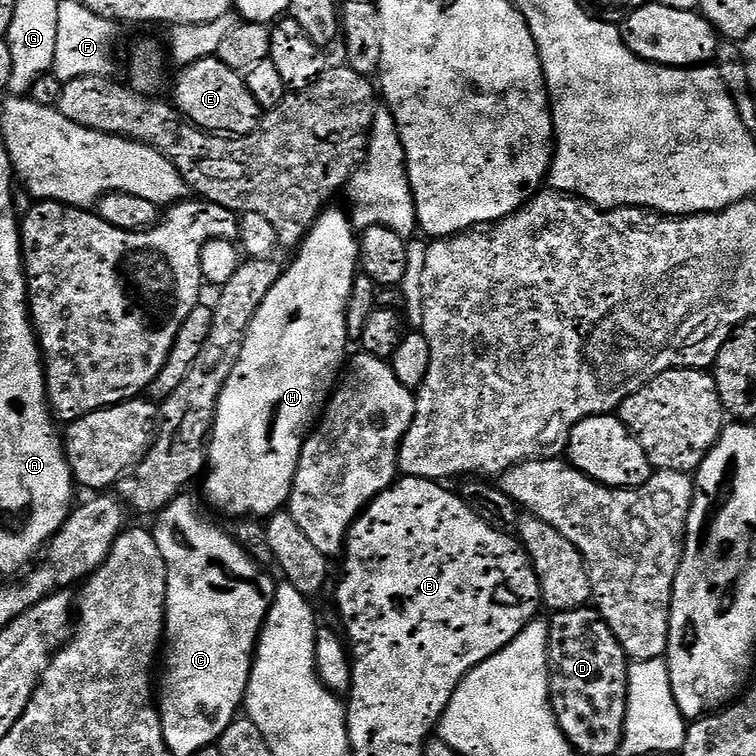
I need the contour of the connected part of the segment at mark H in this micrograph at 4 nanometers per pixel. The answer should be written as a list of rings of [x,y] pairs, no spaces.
[[[329,207],[320,213],[320,217],[309,228],[307,236],[299,245],[298,251],[300,253],[297,254],[296,261],[289,268],[285,267],[283,269],[278,282],[270,290],[270,294],[266,294],[266,298],[262,298],[262,306],[258,306],[258,310],[248,327],[240,360],[234,366],[234,370],[230,370],[230,378],[226,378],[226,384],[222,386],[222,394],[216,403],[216,420],[212,424],[210,439],[206,445],[206,475],[203,477],[203,480],[205,479],[204,496],[218,511],[225,512],[228,516],[236,516],[235,518],[267,518],[273,516],[275,512],[281,511],[287,505],[292,493],[292,483],[296,477],[304,441],[310,429],[317,423],[318,413],[328,397],[332,395],[338,383],[338,377],[345,367],[346,355],[344,356],[344,351],[350,347],[350,341],[346,334],[346,310],[348,309],[352,282],[358,275],[360,246],[357,229],[352,227],[349,213],[347,211],[339,212],[338,209],[331,208]]]

